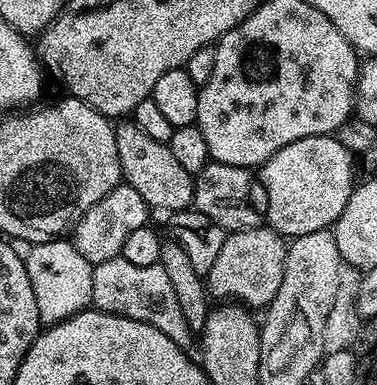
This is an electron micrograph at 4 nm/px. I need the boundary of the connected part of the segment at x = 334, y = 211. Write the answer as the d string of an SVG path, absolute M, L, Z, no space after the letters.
M334 134L305 137L277 149L261 168L267 194L265 219L271 230L294 237L334 228L357 183L354 161L353 154Z

